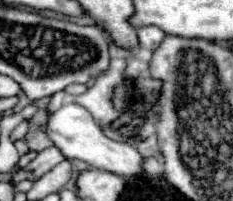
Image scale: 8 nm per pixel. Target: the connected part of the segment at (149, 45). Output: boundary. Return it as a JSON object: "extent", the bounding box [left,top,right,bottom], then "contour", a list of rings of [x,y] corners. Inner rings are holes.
{"extent":[136,27,162,51],"contour":[[[138,27],[136,29],[136,37],[138,37],[138,43],[140,47],[144,49],[150,49],[150,51],[156,51],[160,41],[162,41],[162,31],[158,27]]]}

